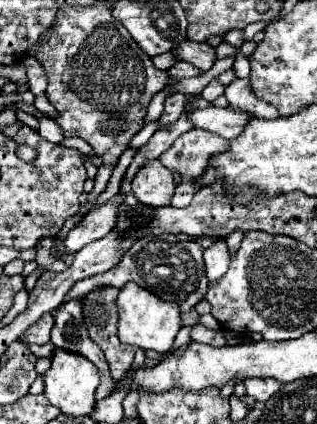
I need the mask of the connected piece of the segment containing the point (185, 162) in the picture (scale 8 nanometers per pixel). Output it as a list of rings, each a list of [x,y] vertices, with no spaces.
[[[193,129],[193,131],[183,133],[183,135],[159,157],[159,161],[161,161],[169,171],[179,173],[179,177],[181,177],[181,181],[179,181],[179,185],[177,185],[175,189],[175,195],[172,197],[171,206],[184,208],[191,203],[193,195],[199,191],[199,185],[195,185],[195,181],[199,181],[199,177],[203,177],[203,173],[205,173],[205,169],[207,169],[211,157],[217,155],[217,153],[221,153],[221,151],[227,151],[227,149],[229,149],[229,141],[227,141],[227,139],[223,139],[223,137],[215,135],[215,133],[209,133],[209,131],[205,131],[205,129]]]

